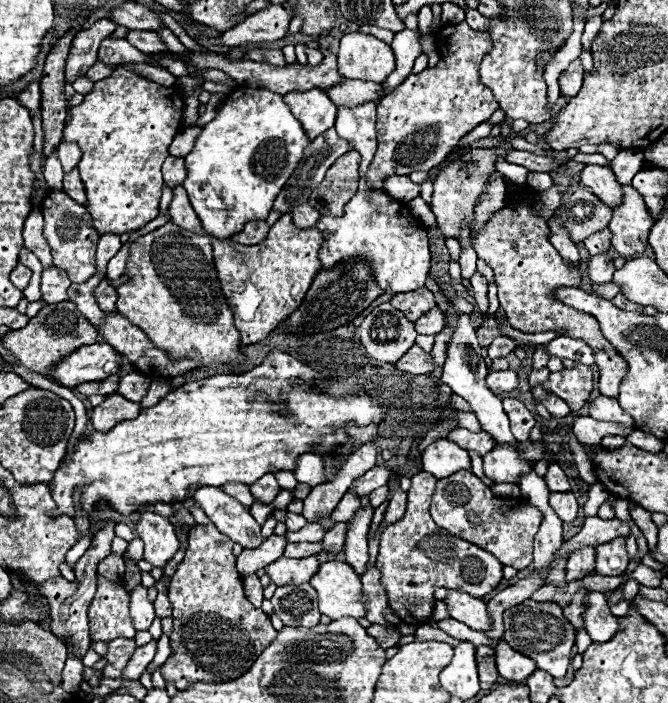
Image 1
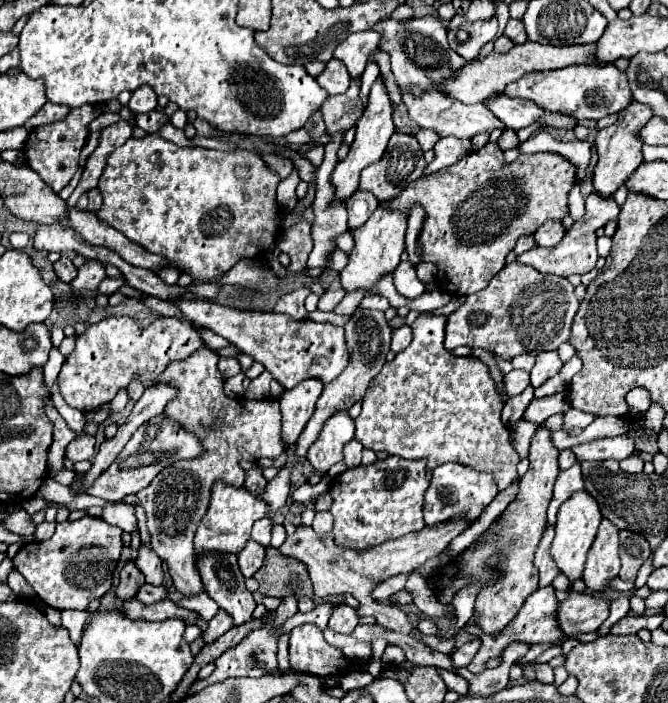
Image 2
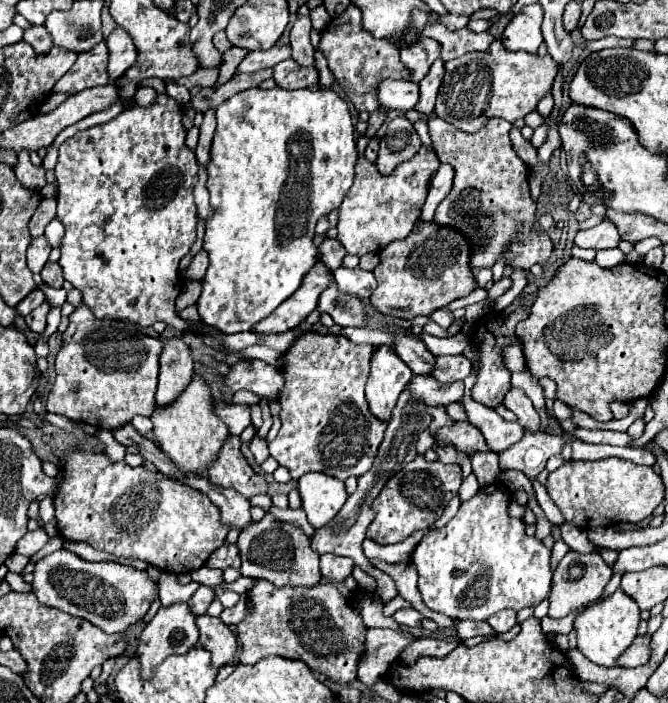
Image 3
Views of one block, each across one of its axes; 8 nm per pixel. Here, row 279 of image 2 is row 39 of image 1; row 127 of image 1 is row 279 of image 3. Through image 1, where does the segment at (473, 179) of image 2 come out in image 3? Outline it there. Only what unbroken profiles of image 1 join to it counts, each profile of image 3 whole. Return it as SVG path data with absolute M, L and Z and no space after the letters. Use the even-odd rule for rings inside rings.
M422 222L398 242L390 242L380 252L380 264L374 270L378 288L370 296L374 308L382 314L412 320L414 316L430 316L434 310L448 306L456 298L474 292L476 278L470 266L470 240L450 226Z

